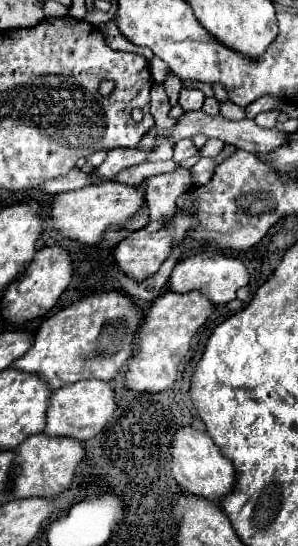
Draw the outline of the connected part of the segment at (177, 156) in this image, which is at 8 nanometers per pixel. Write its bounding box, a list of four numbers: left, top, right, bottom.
[174,139,198,163]

